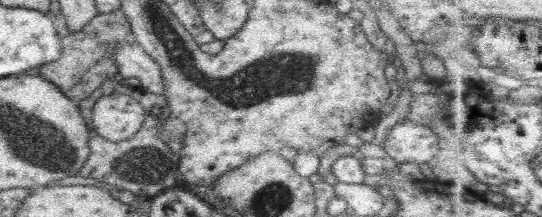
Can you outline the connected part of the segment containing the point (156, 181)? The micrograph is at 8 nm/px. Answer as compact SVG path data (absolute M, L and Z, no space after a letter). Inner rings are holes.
M116 77L111 80L107 79L97 90L94 90L90 96L85 98L85 100L78 101L77 105L81 117L83 117L87 125L89 132L88 145L90 148L88 159L83 164L83 168L78 172L79 175L93 178L97 182L103 182L103 184L107 184L107 186L112 186L112 188L117 188L118 190L129 191L138 197L145 196L148 199L162 194L165 190L168 190L167 188L182 185L176 177L178 174L177 168L179 168L179 155L173 153L167 142L159 137L161 126L171 116L171 109L169 109L169 103L167 103L167 97L165 95L157 95L143 91L142 88L123 85L121 84L121 79ZM113 93L132 96L145 110L142 128L131 138L122 140L122 142L109 142L109 140L105 140L97 134L91 122L93 106L99 97L108 96ZM153 106L161 107L161 114L159 116L153 116L151 114L151 108Z

